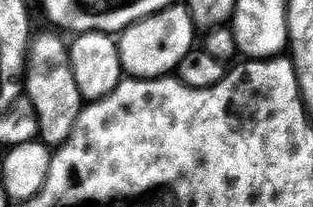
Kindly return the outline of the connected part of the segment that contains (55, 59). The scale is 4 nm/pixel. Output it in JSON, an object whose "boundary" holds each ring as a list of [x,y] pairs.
{"boundary":[[[58,36],[33,37],[30,55],[26,58],[25,99],[33,106],[38,119],[38,135],[41,143],[57,150],[72,134],[76,118],[80,118],[84,101],[70,66],[70,49],[67,41]]]}

